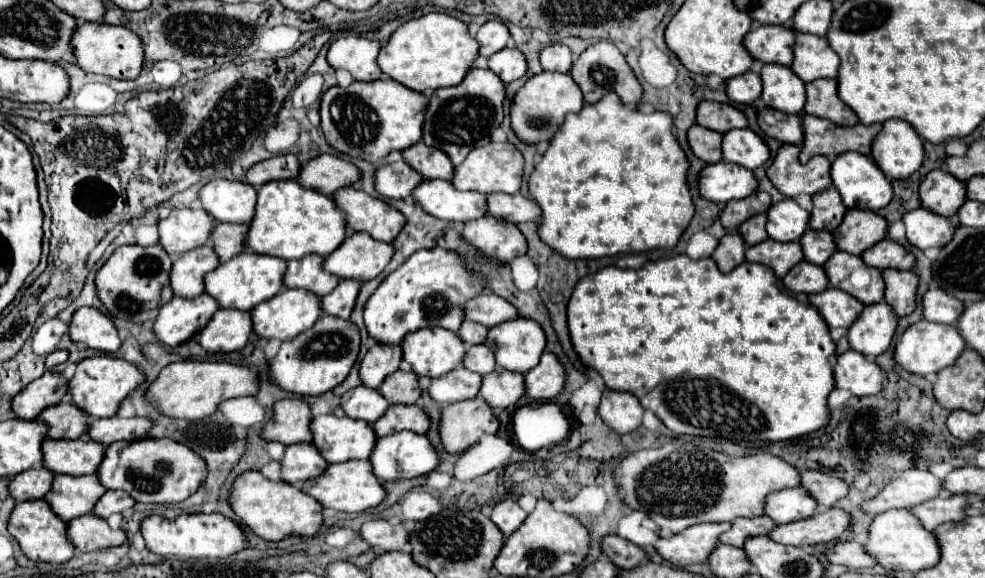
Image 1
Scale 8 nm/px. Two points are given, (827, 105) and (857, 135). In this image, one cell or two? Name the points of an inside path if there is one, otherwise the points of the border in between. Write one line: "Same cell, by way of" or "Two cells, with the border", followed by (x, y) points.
Two cells, with the border (803, 113), (830, 120), (830, 122), (834, 122), (838, 126), (852, 127), (859, 123)

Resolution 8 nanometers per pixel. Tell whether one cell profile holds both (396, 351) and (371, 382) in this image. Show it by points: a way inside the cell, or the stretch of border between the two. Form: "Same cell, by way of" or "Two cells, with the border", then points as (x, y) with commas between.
Same cell, by way of (392, 364)

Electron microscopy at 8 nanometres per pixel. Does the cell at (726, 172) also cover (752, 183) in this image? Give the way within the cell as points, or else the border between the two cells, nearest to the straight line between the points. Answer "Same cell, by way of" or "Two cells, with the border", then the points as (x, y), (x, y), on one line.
Same cell, by way of (732, 178), (747, 179)

